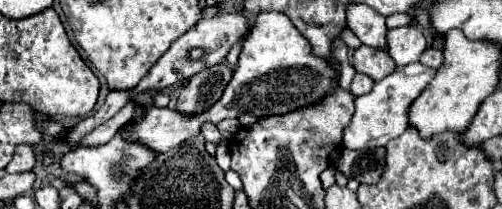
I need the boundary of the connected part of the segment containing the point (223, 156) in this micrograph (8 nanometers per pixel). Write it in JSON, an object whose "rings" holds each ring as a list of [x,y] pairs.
{"rings":[[[220,142],[218,144],[218,150],[216,150],[216,162],[218,162],[218,166],[226,172],[228,168],[230,168],[230,152],[228,152],[228,146],[226,146],[226,142]]]}

